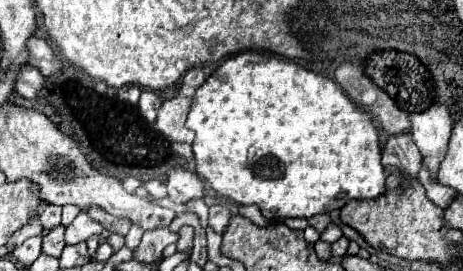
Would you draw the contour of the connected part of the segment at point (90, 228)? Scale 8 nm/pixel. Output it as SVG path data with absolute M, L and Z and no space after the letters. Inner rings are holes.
M80 211L76 215L76 219L66 227L66 243L80 243L86 241L90 235L100 235L102 233L102 225L94 219L90 219L84 211Z

